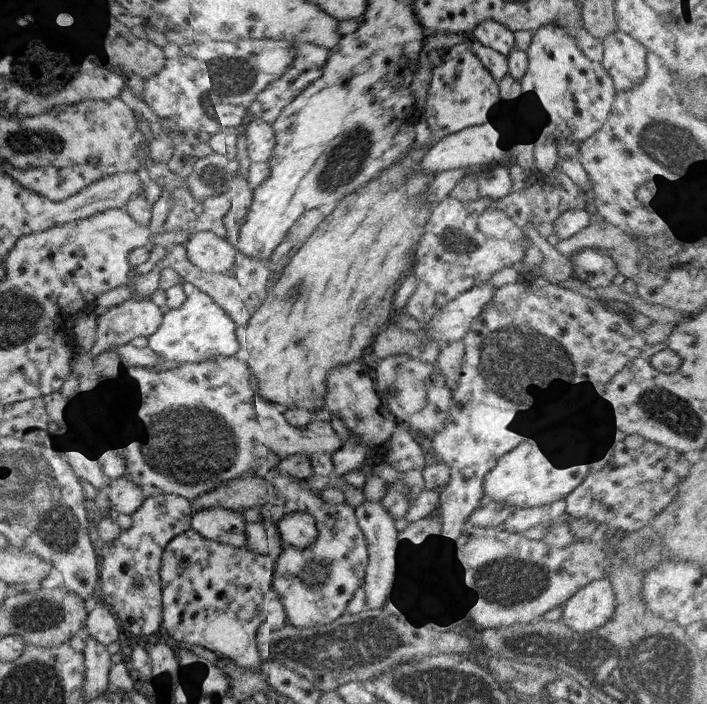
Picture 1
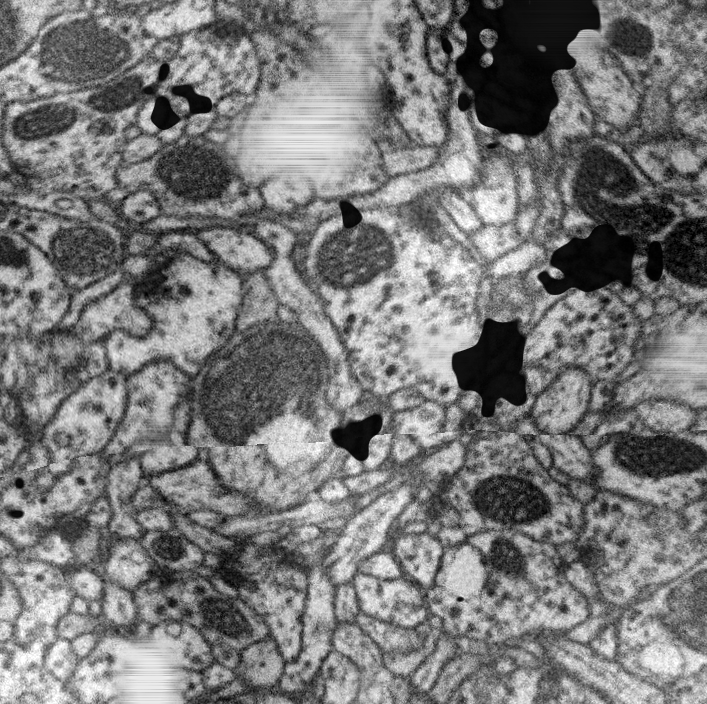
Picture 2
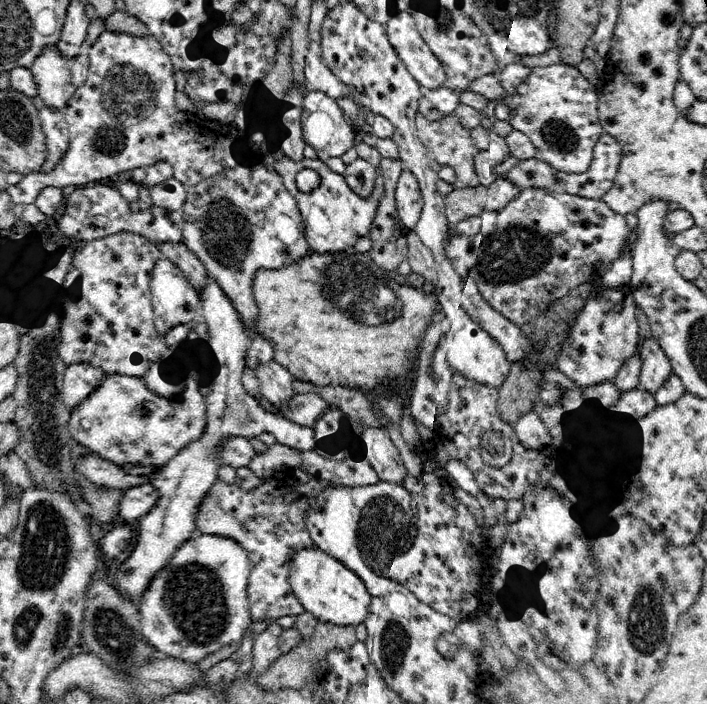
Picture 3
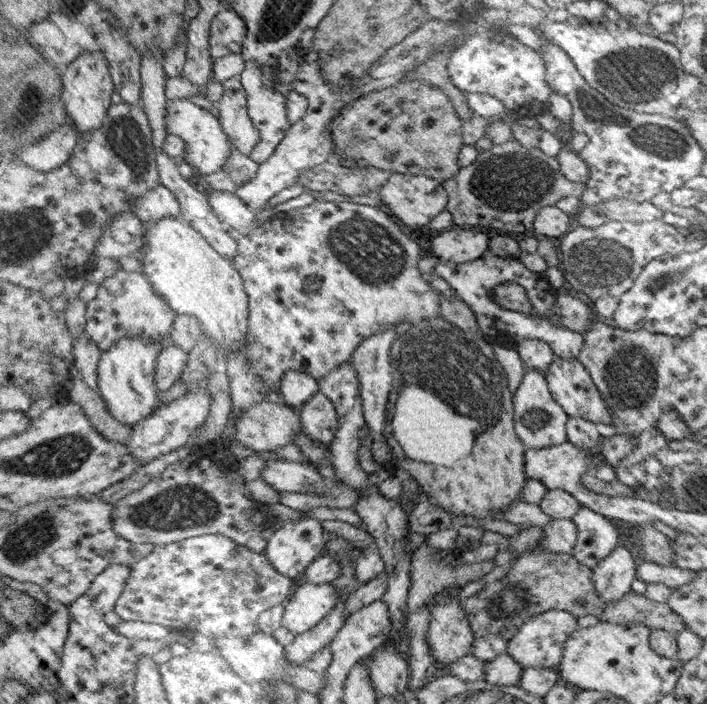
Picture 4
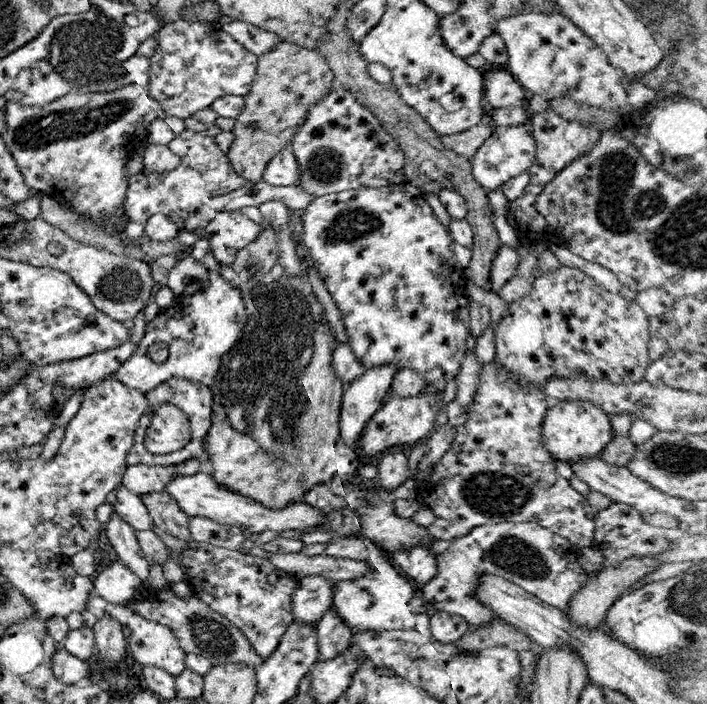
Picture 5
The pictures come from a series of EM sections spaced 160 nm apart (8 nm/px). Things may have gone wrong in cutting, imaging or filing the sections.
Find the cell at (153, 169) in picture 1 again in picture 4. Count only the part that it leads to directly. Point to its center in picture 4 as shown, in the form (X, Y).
(502, 192)

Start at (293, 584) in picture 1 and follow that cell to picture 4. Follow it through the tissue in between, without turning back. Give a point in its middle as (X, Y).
(307, 605)

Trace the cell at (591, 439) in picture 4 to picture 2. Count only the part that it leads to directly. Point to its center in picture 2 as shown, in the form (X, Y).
(123, 479)

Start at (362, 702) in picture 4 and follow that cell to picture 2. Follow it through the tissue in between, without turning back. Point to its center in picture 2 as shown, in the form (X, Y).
(341, 681)

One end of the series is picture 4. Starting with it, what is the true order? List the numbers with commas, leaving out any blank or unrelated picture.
4, 2, 5, 3, 1

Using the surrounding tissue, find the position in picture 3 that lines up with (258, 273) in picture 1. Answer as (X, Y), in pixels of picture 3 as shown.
(391, 256)

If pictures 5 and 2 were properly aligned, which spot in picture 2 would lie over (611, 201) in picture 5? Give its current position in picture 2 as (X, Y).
(625, 222)

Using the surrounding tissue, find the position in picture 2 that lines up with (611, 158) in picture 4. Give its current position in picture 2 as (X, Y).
(92, 140)

